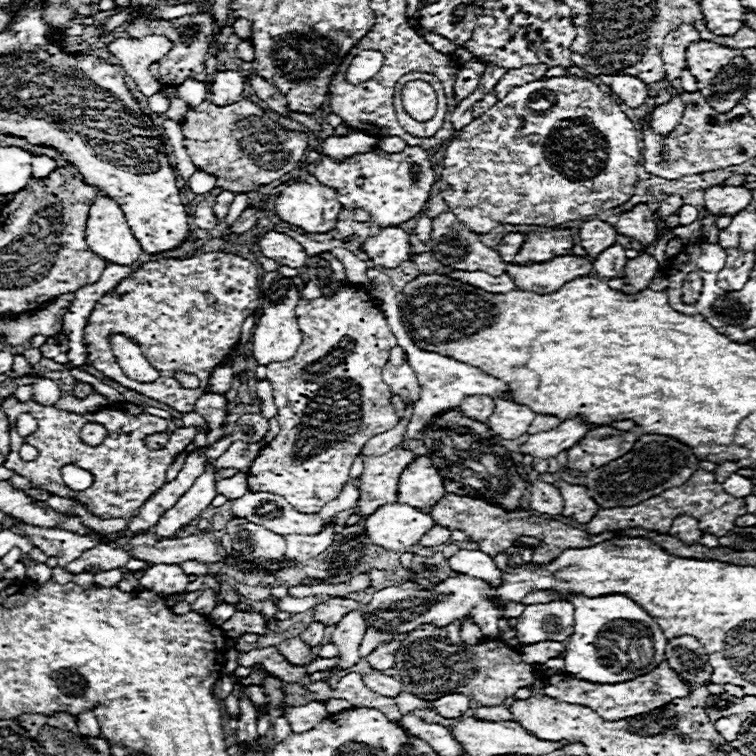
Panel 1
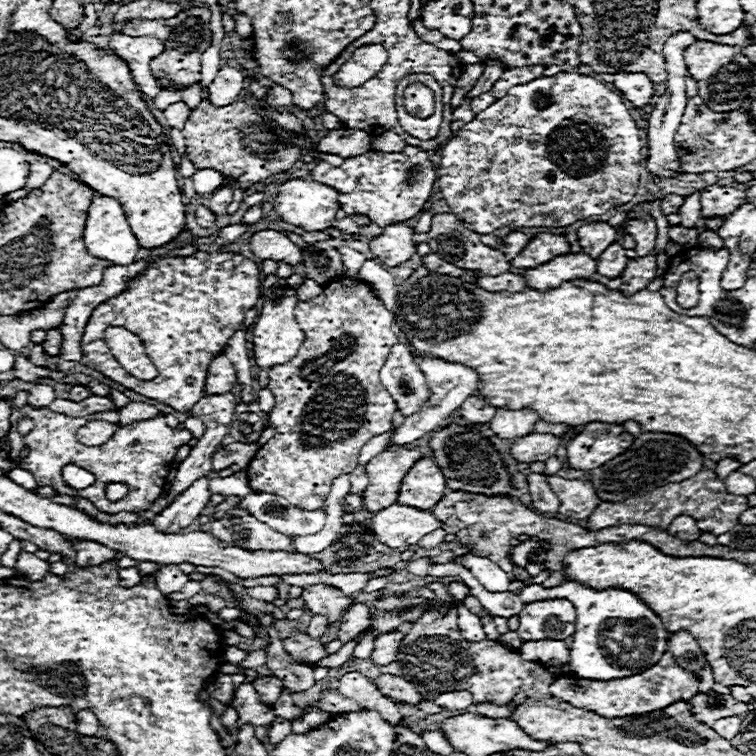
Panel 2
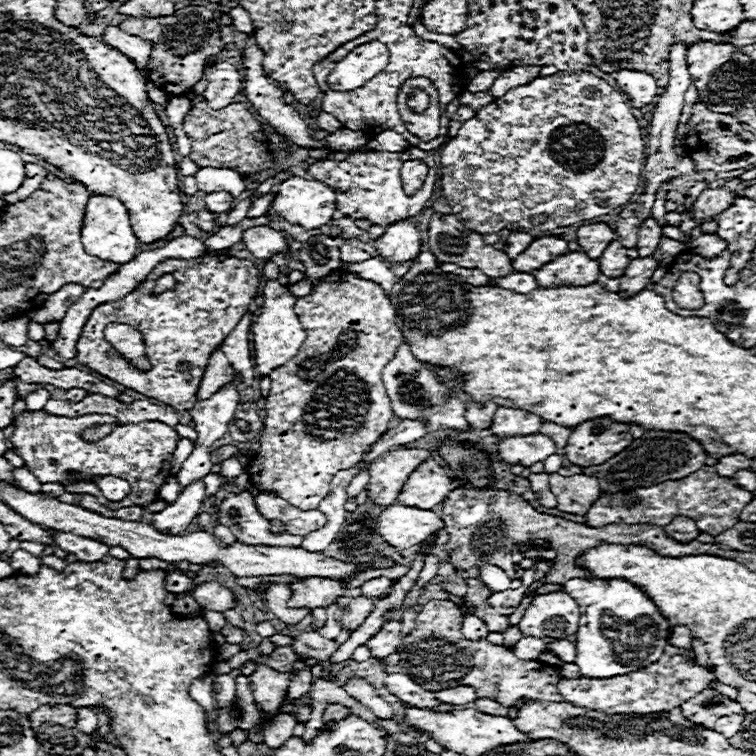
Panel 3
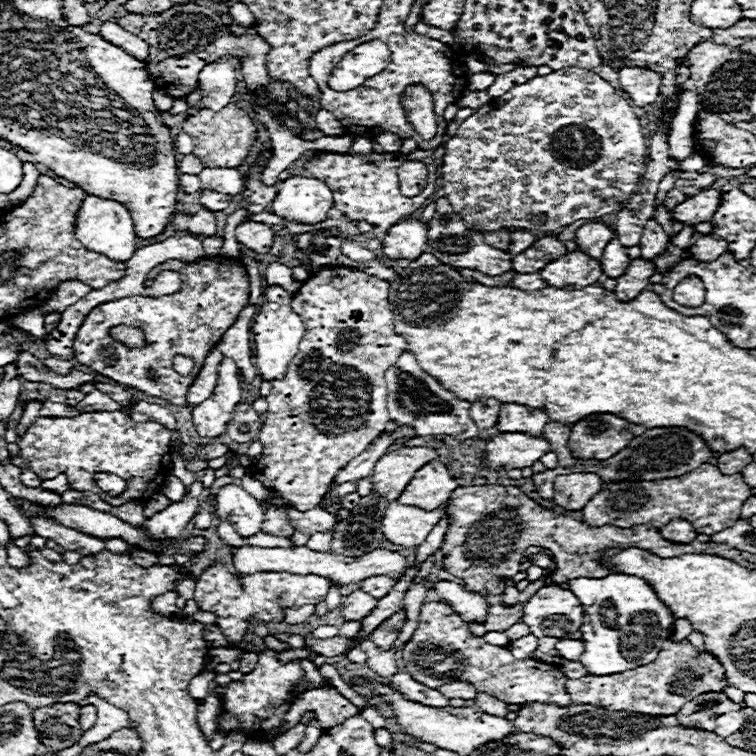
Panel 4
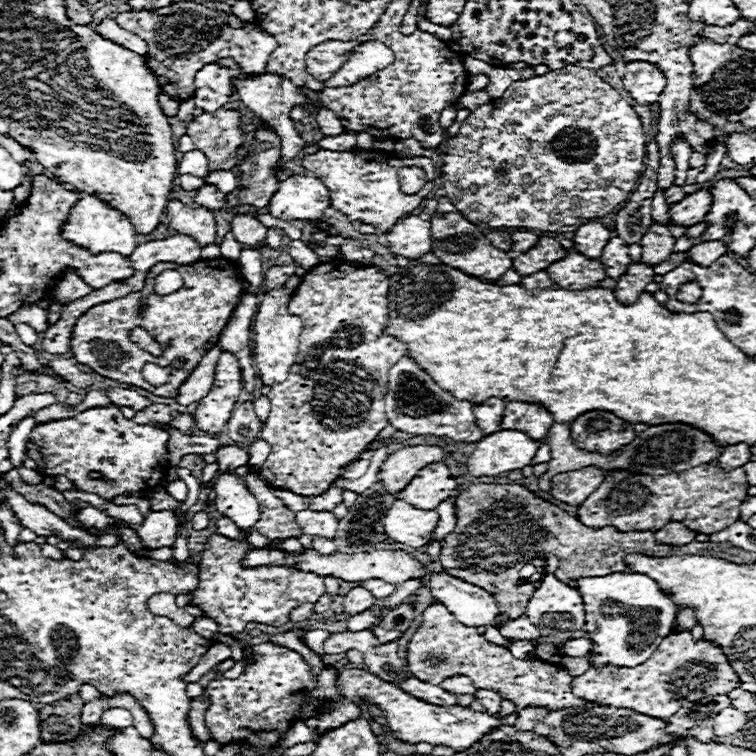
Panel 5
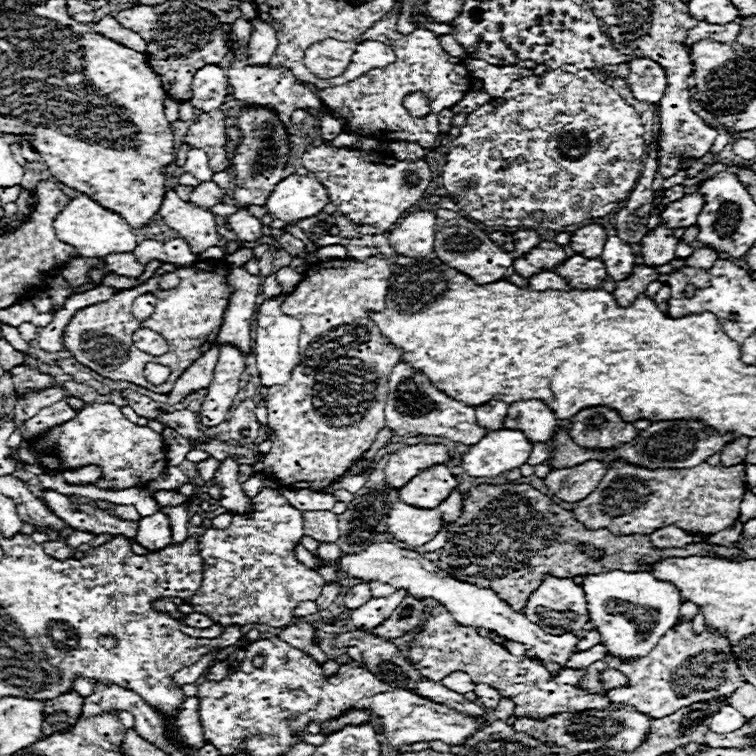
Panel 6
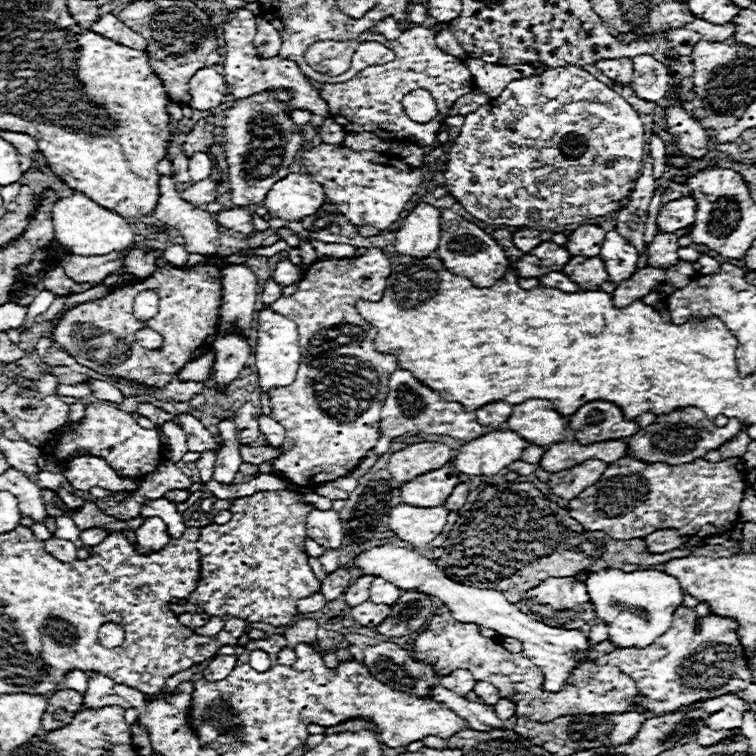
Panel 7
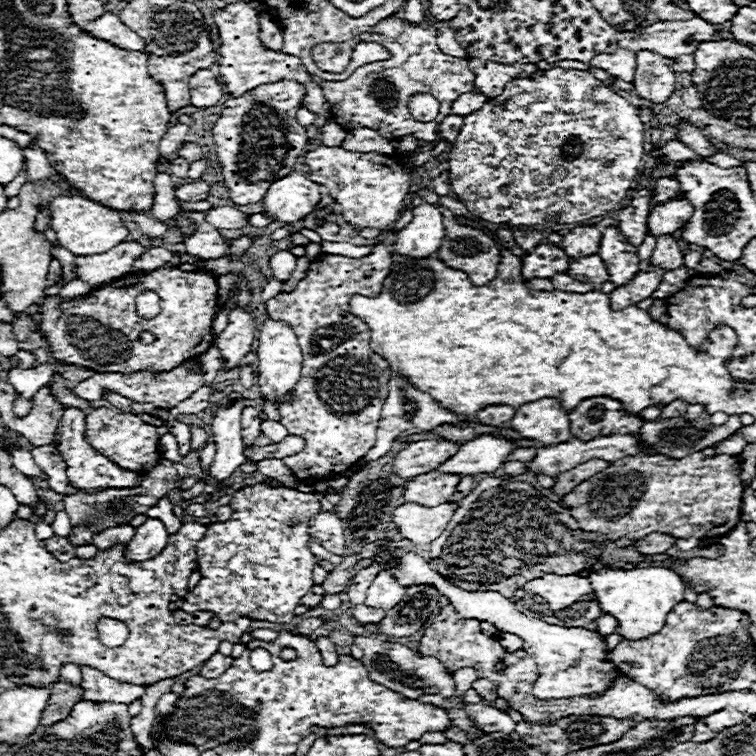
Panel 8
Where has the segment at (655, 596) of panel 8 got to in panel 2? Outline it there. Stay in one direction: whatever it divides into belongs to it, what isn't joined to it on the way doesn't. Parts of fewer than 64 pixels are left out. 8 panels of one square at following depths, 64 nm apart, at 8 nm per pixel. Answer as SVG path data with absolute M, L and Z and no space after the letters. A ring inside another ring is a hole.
M572 582L554 586L554 588L544 588L544 586L534 584L534 586L524 588L520 598L524 604L548 600L548 598L568 598L574 604L576 632L572 634L568 666L576 678L614 680L614 678L626 678L632 674L640 674L644 672L644 668L654 666L666 652L668 632L664 630L662 620L628 590L610 588L610 590L594 592L590 588L572 584ZM600 628L620 628L620 668L616 668L616 664L608 664L608 652L604 652L604 646L600 644Z

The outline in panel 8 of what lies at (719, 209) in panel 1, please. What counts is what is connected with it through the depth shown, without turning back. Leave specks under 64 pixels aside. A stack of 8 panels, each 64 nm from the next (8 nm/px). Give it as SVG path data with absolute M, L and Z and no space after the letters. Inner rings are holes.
M676 198L668 200L664 204L658 204L650 216L648 216L648 228L654 236L672 234L674 230L680 230L690 218L692 218L692 204L688 200Z

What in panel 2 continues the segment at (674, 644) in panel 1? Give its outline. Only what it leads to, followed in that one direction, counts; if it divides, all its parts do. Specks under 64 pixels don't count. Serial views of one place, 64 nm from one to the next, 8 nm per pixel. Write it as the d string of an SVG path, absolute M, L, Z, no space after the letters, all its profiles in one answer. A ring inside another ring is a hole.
M676 632L668 638L668 652L672 652L678 666L686 668L688 672L700 674L704 668L704 652L700 644L688 632Z

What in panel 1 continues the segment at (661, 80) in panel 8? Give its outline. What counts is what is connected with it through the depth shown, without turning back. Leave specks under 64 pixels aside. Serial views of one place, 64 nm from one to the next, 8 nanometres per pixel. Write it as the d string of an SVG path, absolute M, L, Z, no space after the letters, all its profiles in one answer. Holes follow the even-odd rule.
M620 74L612 76L608 86L630 108L642 106L646 102L646 98L648 98L646 84L642 80L638 80L638 78L634 78L634 76L626 76L626 74L624 76L620 76Z

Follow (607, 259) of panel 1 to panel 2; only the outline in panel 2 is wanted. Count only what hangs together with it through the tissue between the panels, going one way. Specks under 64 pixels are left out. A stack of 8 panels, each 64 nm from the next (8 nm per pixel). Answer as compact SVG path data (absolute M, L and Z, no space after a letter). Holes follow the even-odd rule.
M614 242L610 244L610 248L606 248L598 258L596 258L596 272L600 276L608 276L608 278L618 278L622 276L624 268L628 264L628 258L624 254L624 248Z

